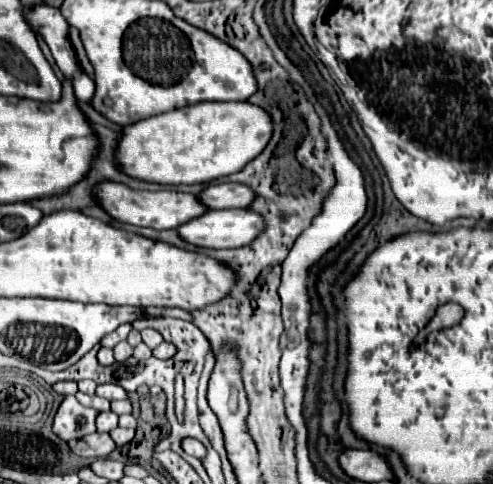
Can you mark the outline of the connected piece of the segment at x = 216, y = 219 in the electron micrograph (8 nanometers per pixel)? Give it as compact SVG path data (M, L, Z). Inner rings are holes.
M208 210L176 228L178 236L200 248L240 248L252 242L264 222L252 210Z

